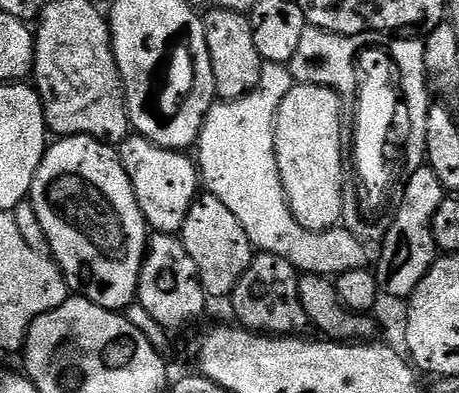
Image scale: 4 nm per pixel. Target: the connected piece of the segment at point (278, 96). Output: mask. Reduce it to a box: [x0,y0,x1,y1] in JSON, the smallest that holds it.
[195,26,367,278]

